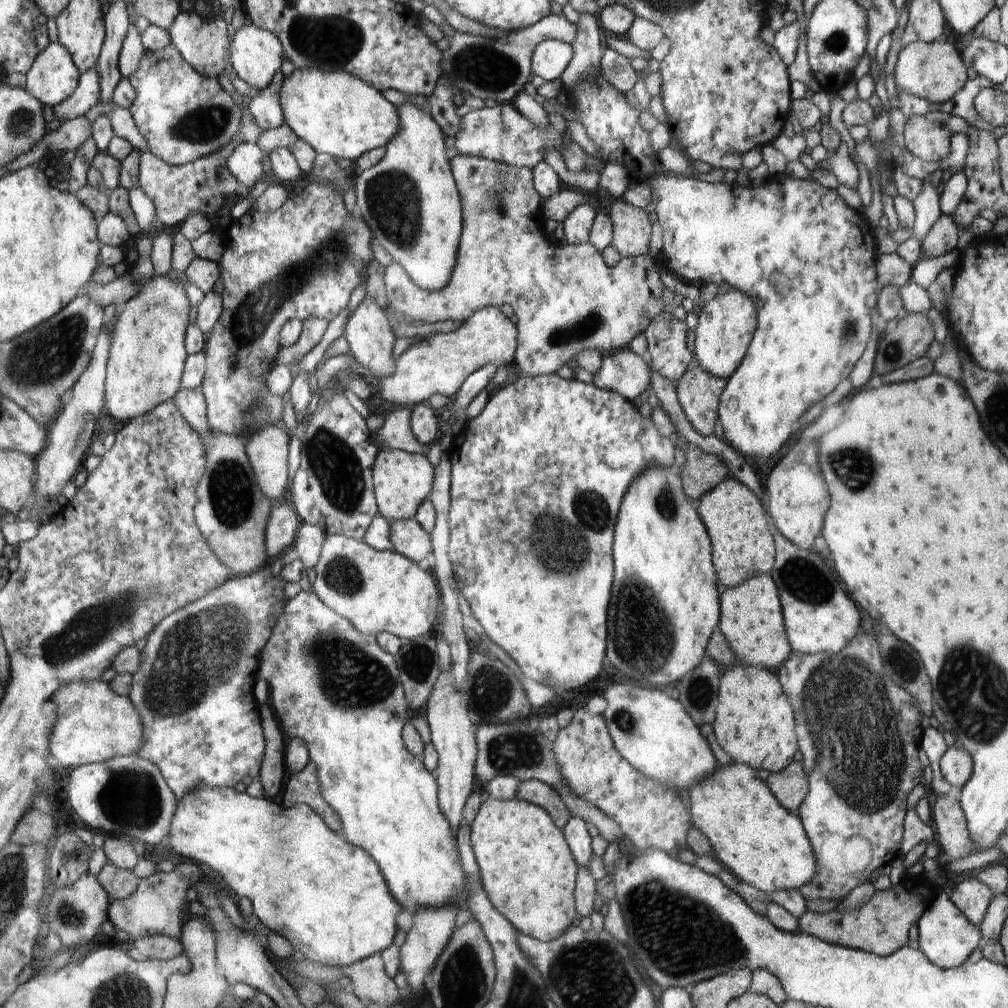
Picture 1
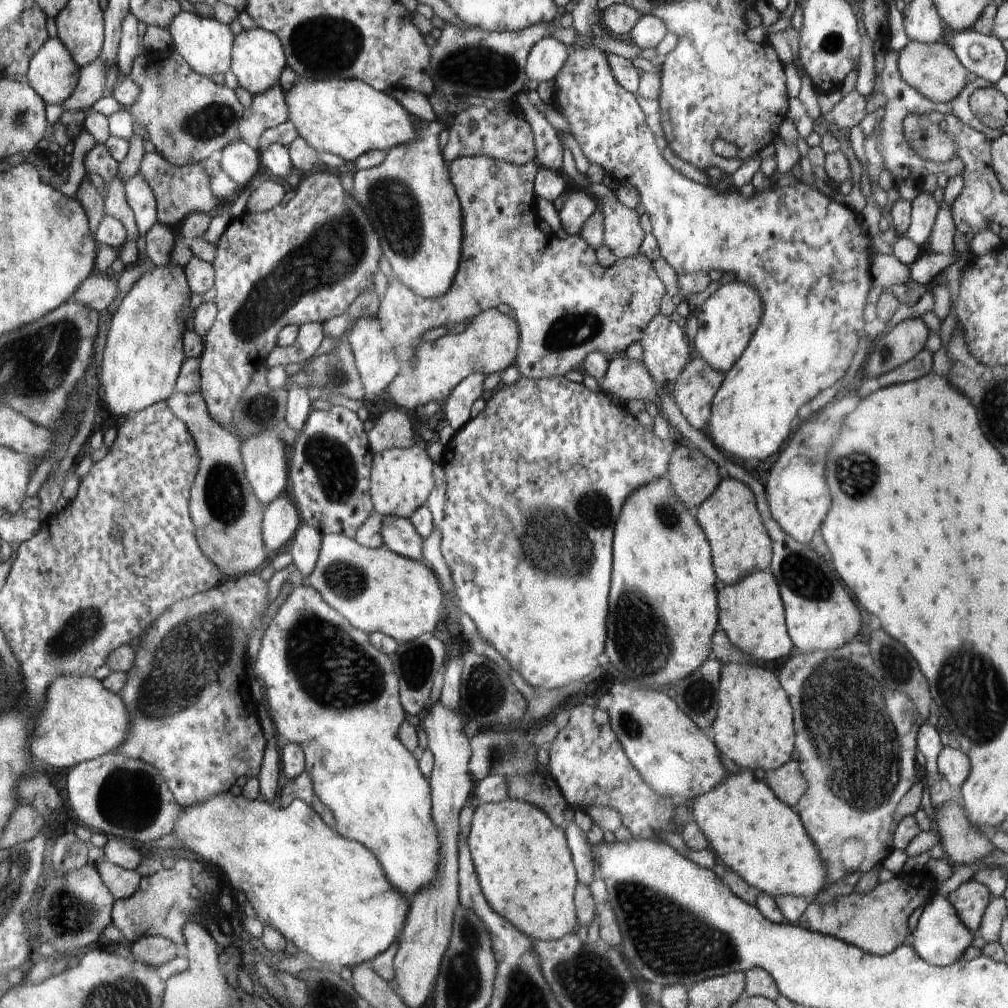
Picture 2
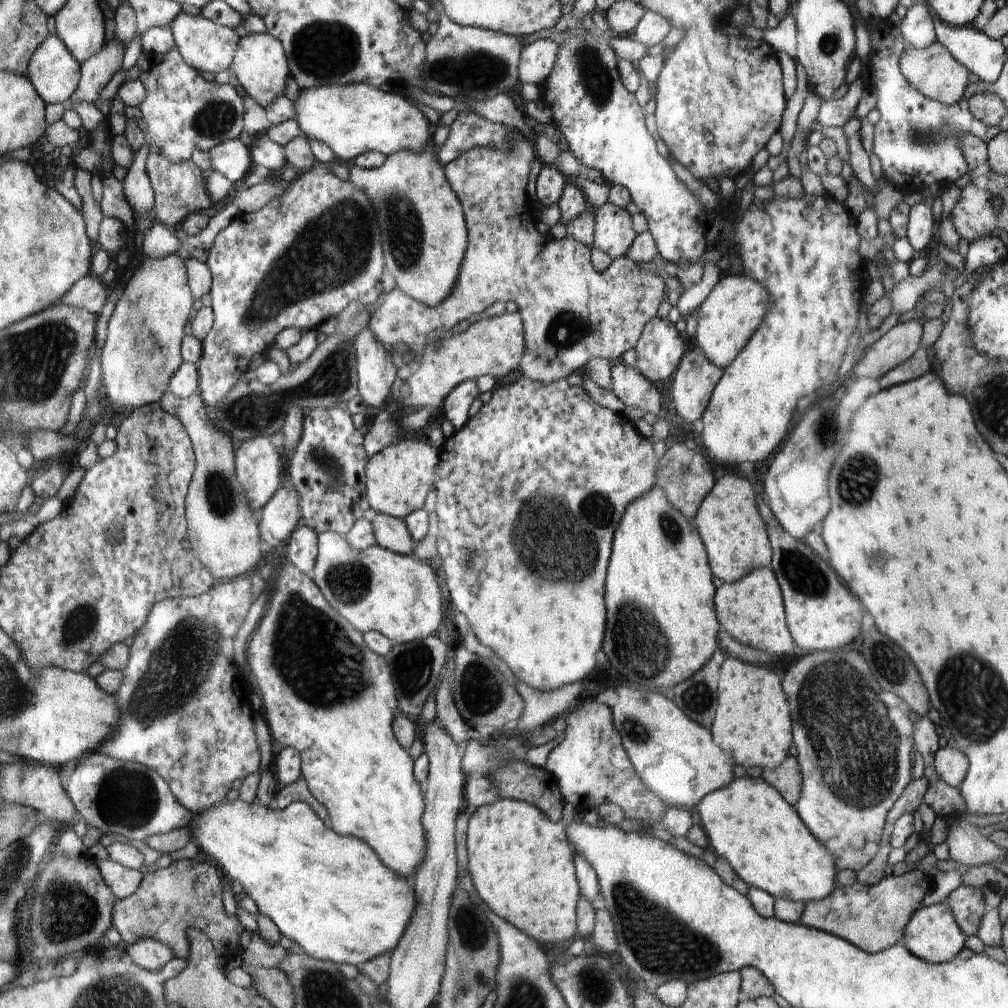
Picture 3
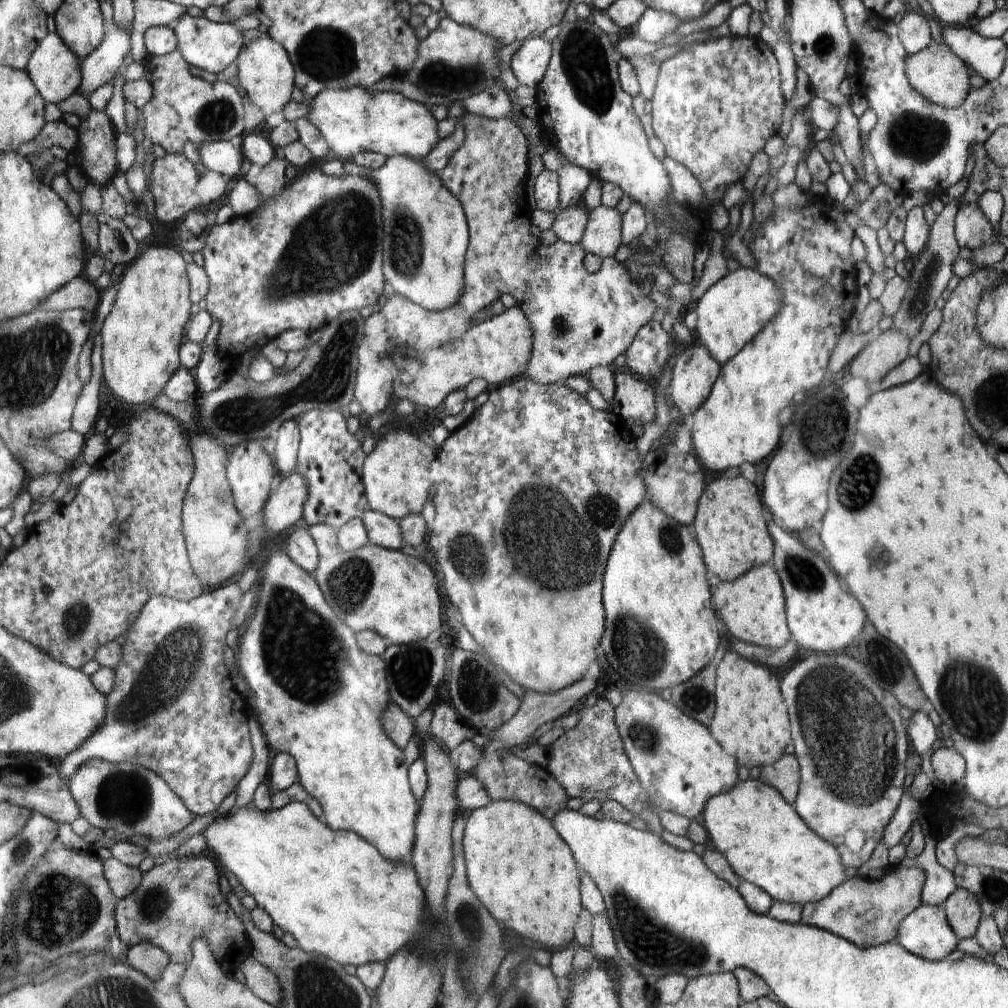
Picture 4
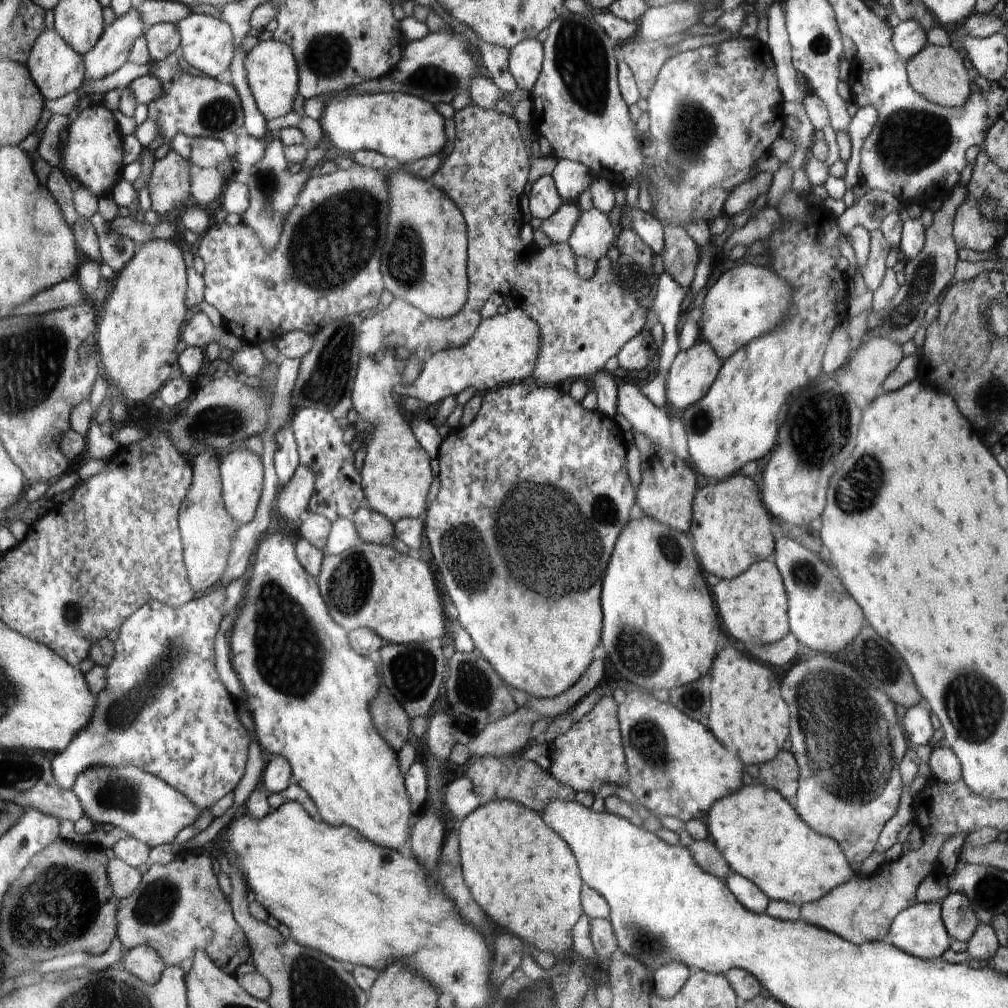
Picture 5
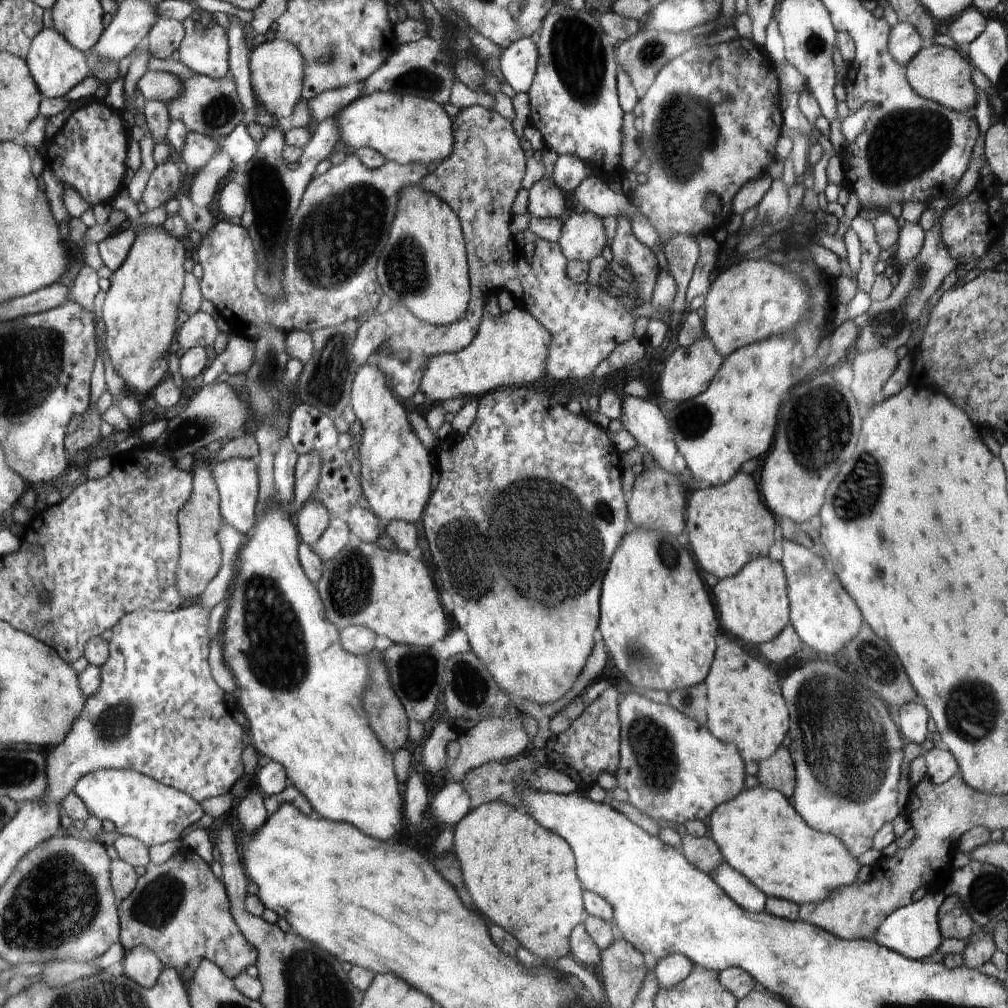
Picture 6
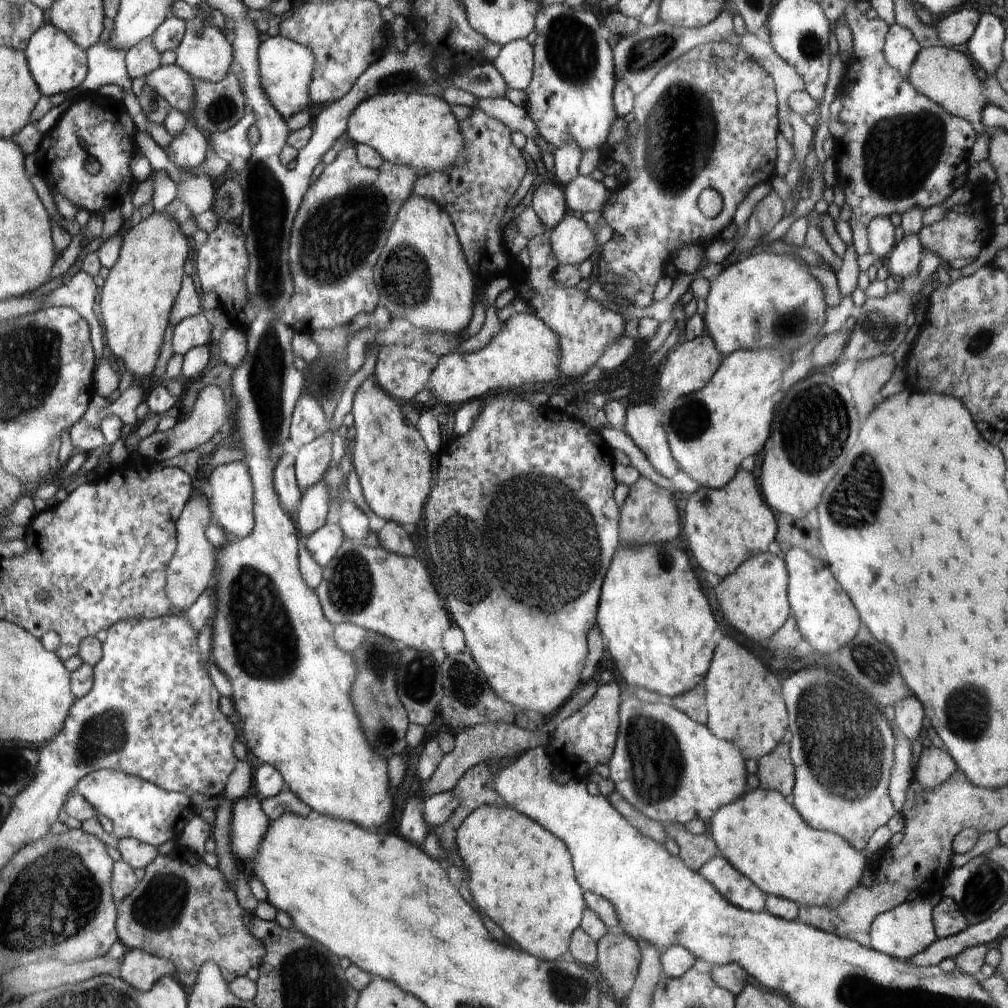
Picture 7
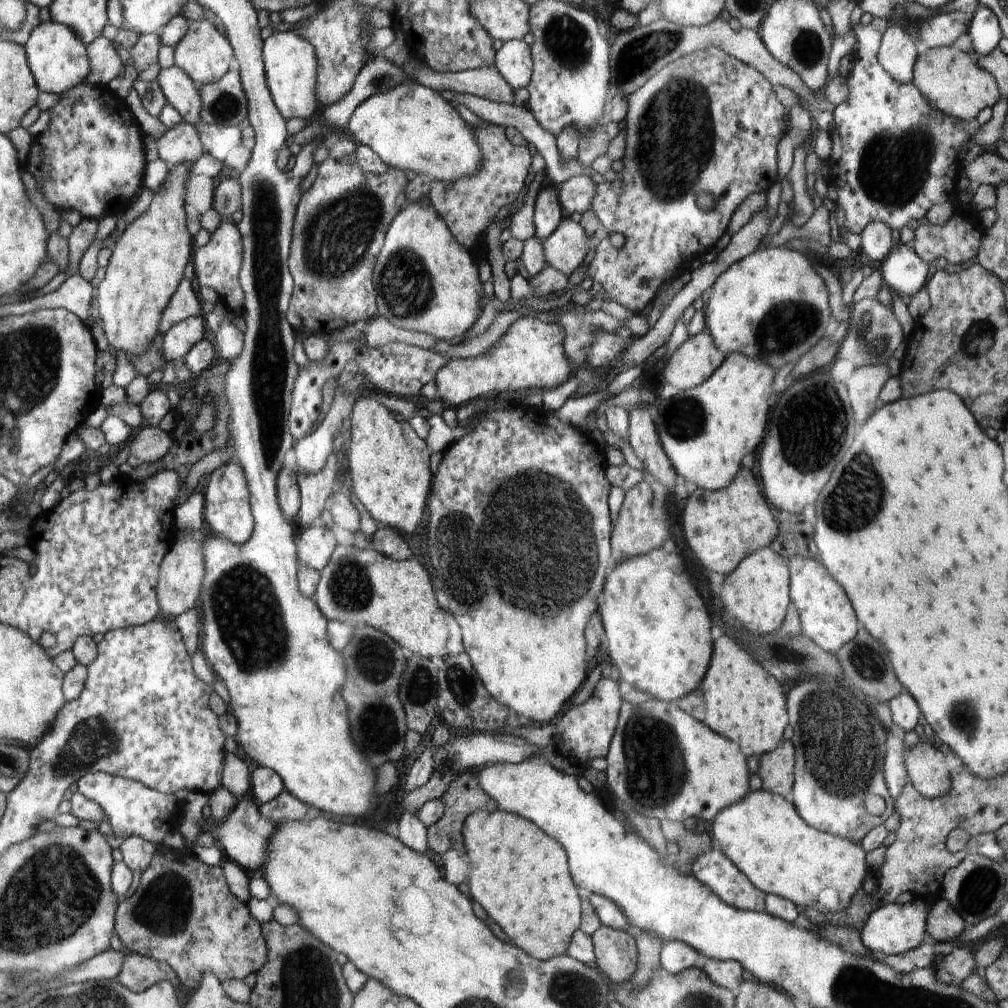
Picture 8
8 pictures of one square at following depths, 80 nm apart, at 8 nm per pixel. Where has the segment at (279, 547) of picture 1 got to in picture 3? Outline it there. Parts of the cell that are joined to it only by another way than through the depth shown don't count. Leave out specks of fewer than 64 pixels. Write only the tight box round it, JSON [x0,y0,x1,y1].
[260,480,299,549]

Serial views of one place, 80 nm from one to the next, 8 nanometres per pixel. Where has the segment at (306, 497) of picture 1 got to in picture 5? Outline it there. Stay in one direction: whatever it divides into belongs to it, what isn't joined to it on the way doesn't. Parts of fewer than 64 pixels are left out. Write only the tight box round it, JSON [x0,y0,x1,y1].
[290,407,364,523]

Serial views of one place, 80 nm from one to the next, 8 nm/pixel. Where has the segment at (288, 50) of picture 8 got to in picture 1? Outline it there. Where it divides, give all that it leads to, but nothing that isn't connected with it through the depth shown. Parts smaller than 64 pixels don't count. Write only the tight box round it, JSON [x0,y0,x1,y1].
[230,25,285,90]

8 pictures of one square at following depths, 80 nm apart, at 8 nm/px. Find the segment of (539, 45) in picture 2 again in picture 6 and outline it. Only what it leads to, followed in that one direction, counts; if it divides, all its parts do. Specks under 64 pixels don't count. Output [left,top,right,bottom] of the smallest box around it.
[500,39,540,92]

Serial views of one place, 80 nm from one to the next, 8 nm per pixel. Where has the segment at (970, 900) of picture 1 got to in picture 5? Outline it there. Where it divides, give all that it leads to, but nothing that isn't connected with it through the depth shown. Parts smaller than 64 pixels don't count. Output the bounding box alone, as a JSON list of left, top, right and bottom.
[941,893,979,942]

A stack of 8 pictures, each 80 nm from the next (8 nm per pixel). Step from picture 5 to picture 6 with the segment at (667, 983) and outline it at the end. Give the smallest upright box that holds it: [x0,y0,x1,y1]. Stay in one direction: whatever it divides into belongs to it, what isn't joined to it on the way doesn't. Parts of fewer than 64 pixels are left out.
[653,953,694,989]

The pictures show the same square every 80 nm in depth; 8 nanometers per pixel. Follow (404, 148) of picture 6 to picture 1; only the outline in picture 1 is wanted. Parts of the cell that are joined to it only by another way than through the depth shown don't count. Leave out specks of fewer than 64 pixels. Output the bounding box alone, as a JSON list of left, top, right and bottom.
[277,67,400,159]

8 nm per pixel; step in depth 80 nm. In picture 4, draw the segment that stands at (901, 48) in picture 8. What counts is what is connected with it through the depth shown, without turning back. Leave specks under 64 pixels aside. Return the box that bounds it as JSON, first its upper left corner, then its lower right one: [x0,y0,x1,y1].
[899,11,932,55]

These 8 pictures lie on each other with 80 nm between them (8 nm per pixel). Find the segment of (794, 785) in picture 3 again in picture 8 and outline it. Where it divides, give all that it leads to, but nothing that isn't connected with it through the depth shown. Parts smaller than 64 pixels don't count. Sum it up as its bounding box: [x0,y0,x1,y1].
[760,740,795,795]

